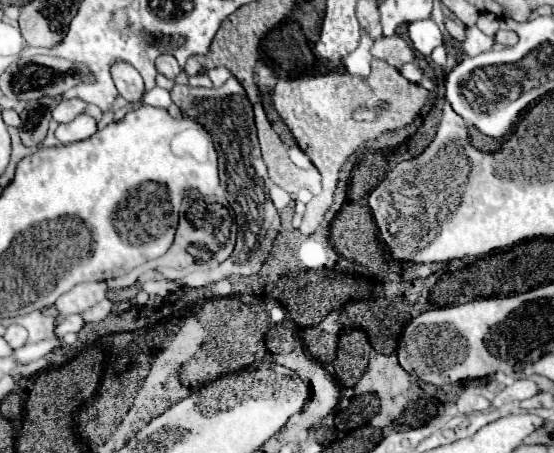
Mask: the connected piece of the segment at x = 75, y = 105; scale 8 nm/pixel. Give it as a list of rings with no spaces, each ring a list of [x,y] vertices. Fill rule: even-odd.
[[[73,98],[73,100],[61,100],[55,108],[53,108],[53,118],[57,122],[71,122],[75,120],[79,114],[85,114],[87,110],[87,102],[85,100],[79,100],[79,98]]]

